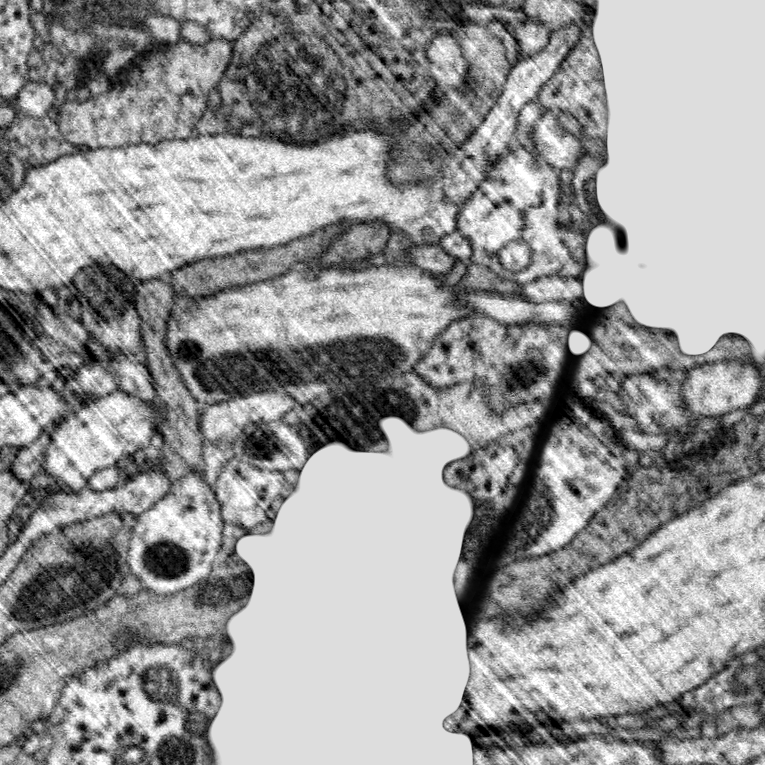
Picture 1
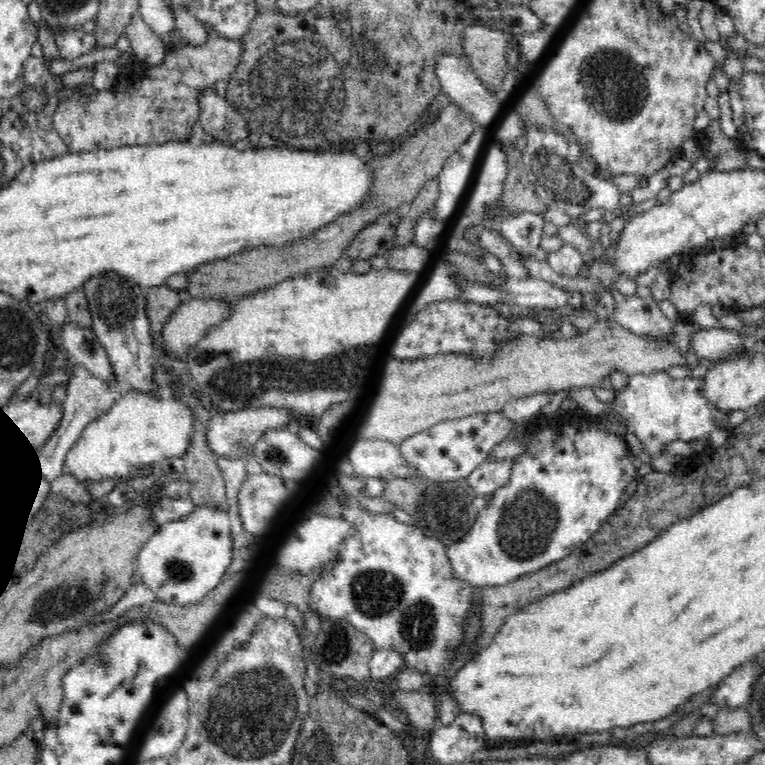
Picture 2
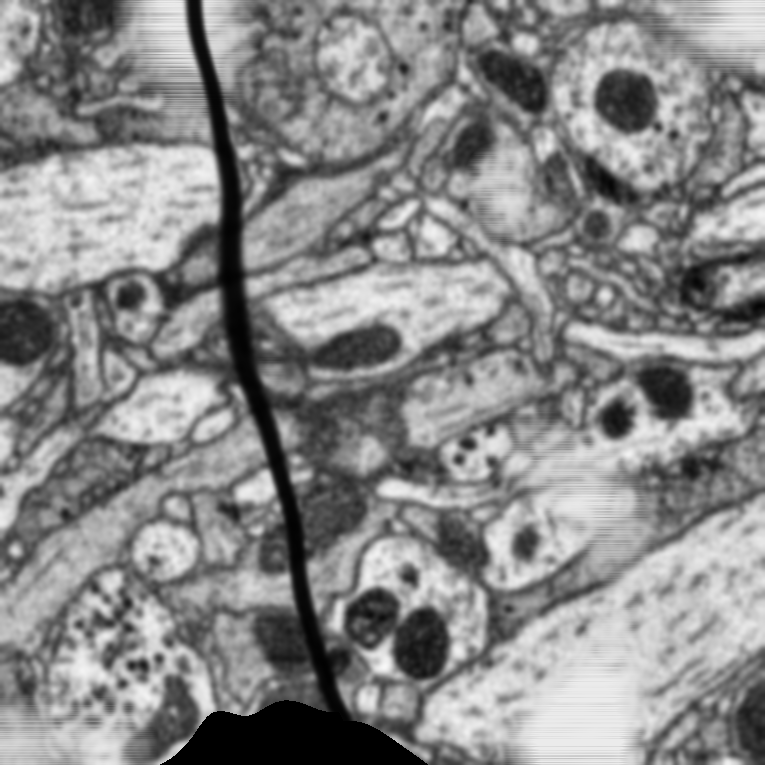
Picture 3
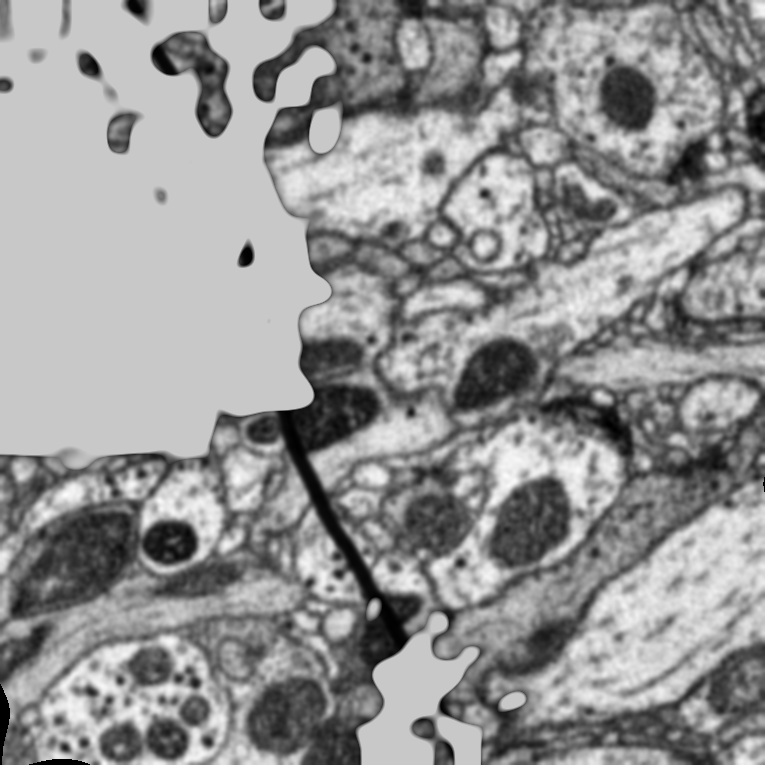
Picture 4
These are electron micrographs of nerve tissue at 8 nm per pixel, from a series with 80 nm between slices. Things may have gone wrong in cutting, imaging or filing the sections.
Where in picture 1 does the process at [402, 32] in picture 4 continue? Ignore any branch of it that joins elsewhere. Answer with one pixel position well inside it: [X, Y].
[445, 60]

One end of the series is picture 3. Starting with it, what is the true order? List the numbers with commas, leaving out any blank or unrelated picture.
3, 2, 1, 4

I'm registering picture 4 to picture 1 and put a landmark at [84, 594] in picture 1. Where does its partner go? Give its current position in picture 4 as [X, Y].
[84, 582]

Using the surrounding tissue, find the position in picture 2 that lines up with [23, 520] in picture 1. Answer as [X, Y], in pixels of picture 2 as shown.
[36, 529]

